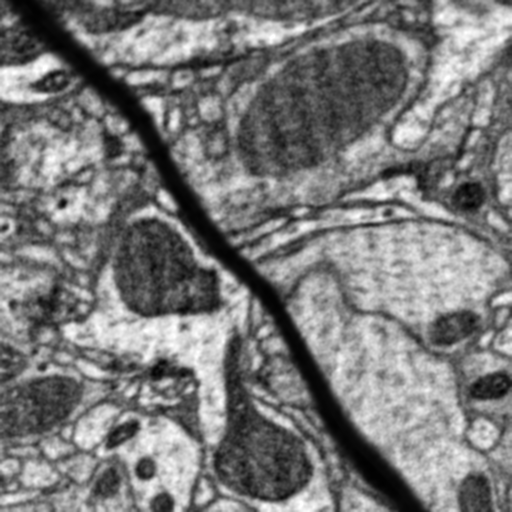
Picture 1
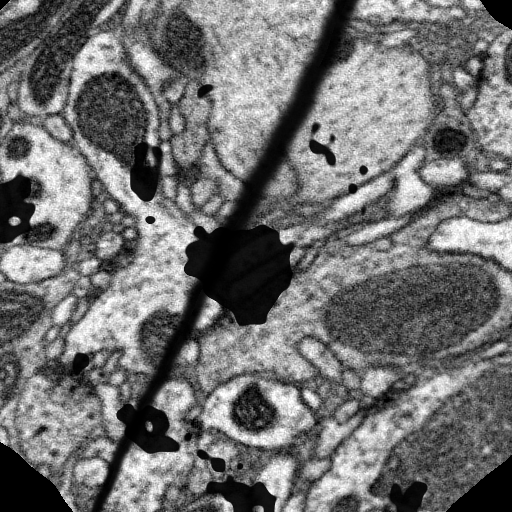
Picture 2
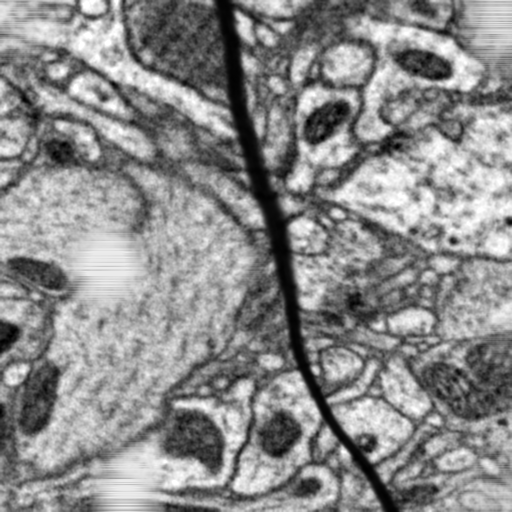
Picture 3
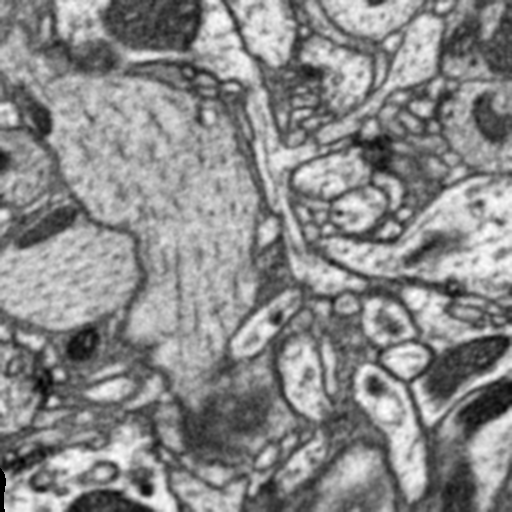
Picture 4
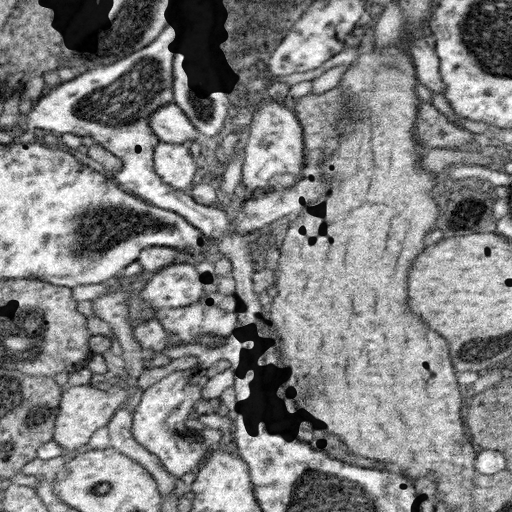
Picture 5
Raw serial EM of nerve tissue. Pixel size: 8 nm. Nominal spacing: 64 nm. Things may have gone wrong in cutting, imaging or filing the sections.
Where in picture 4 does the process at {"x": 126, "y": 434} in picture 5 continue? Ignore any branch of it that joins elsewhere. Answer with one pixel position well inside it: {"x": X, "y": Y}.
{"x": 317, "y": 19}

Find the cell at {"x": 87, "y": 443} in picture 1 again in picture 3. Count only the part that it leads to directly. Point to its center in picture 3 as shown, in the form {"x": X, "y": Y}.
{"x": 401, "y": 388}

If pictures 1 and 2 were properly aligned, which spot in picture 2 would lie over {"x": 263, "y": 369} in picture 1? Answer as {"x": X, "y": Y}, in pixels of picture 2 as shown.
{"x": 185, "y": 179}

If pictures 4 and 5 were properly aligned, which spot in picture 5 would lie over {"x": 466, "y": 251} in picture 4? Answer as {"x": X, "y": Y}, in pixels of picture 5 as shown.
{"x": 89, "y": 216}

